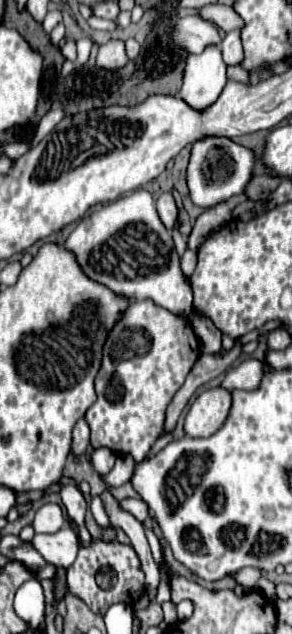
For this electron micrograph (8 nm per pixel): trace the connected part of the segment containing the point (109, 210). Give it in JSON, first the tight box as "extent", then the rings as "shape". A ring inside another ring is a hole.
{"extent":[64,188,194,316],"shape":[[[144,188],[82,218],[64,246],[76,254],[86,276],[108,286],[116,294],[130,300],[152,300],[180,316],[188,316],[194,310],[192,288],[180,270],[172,232],[162,226],[156,202]]]}

